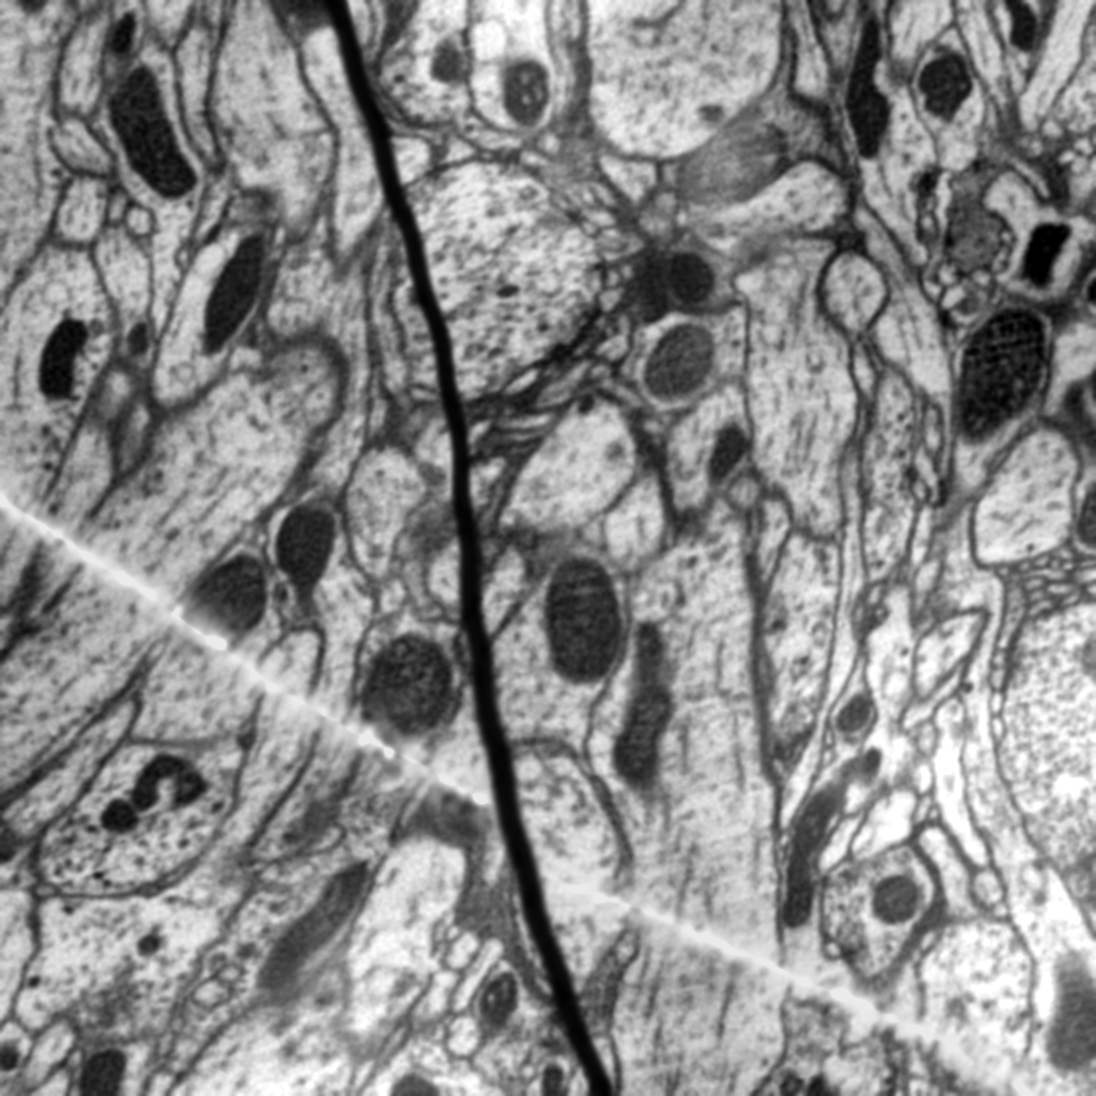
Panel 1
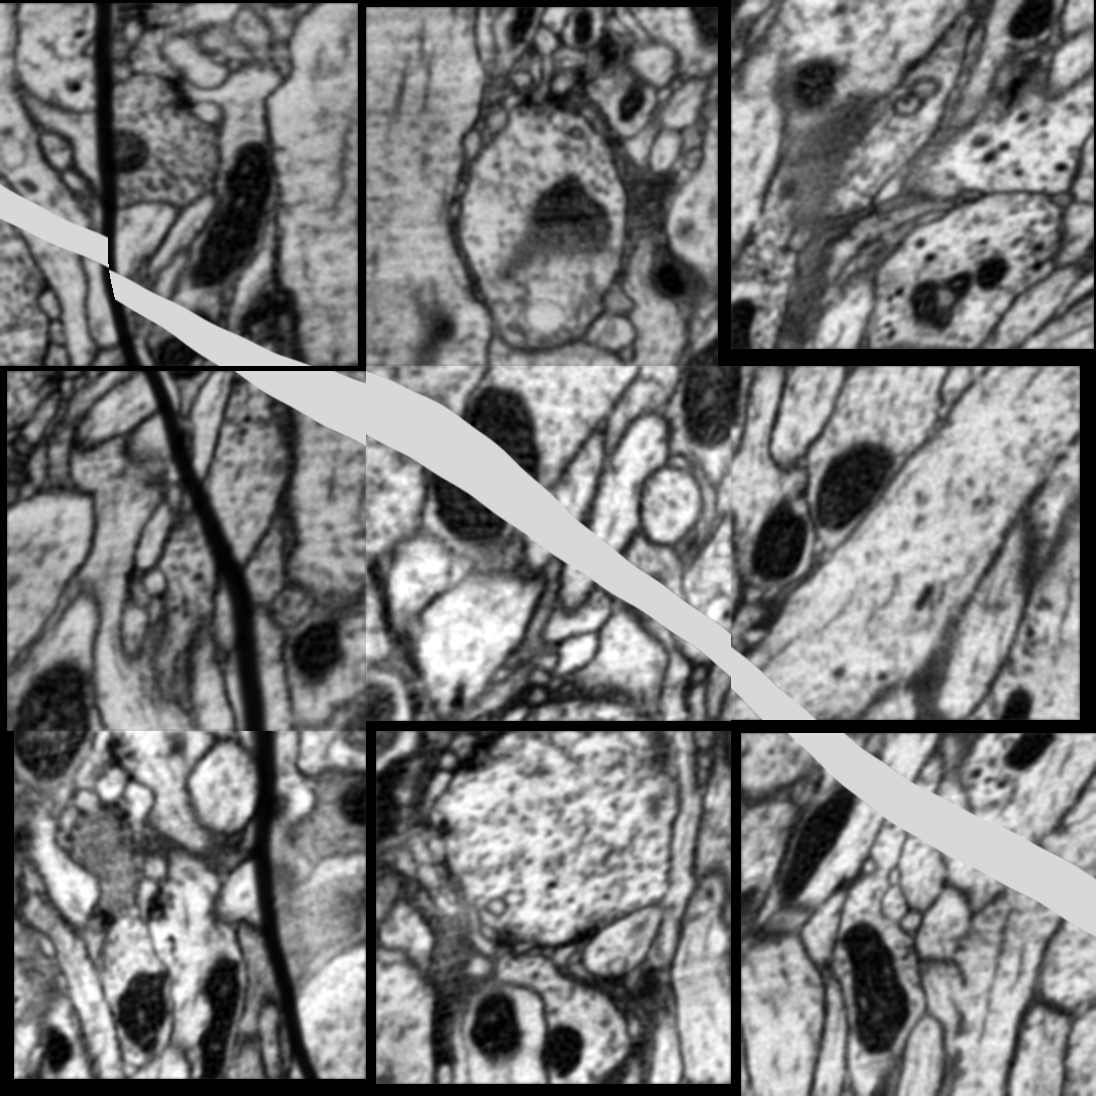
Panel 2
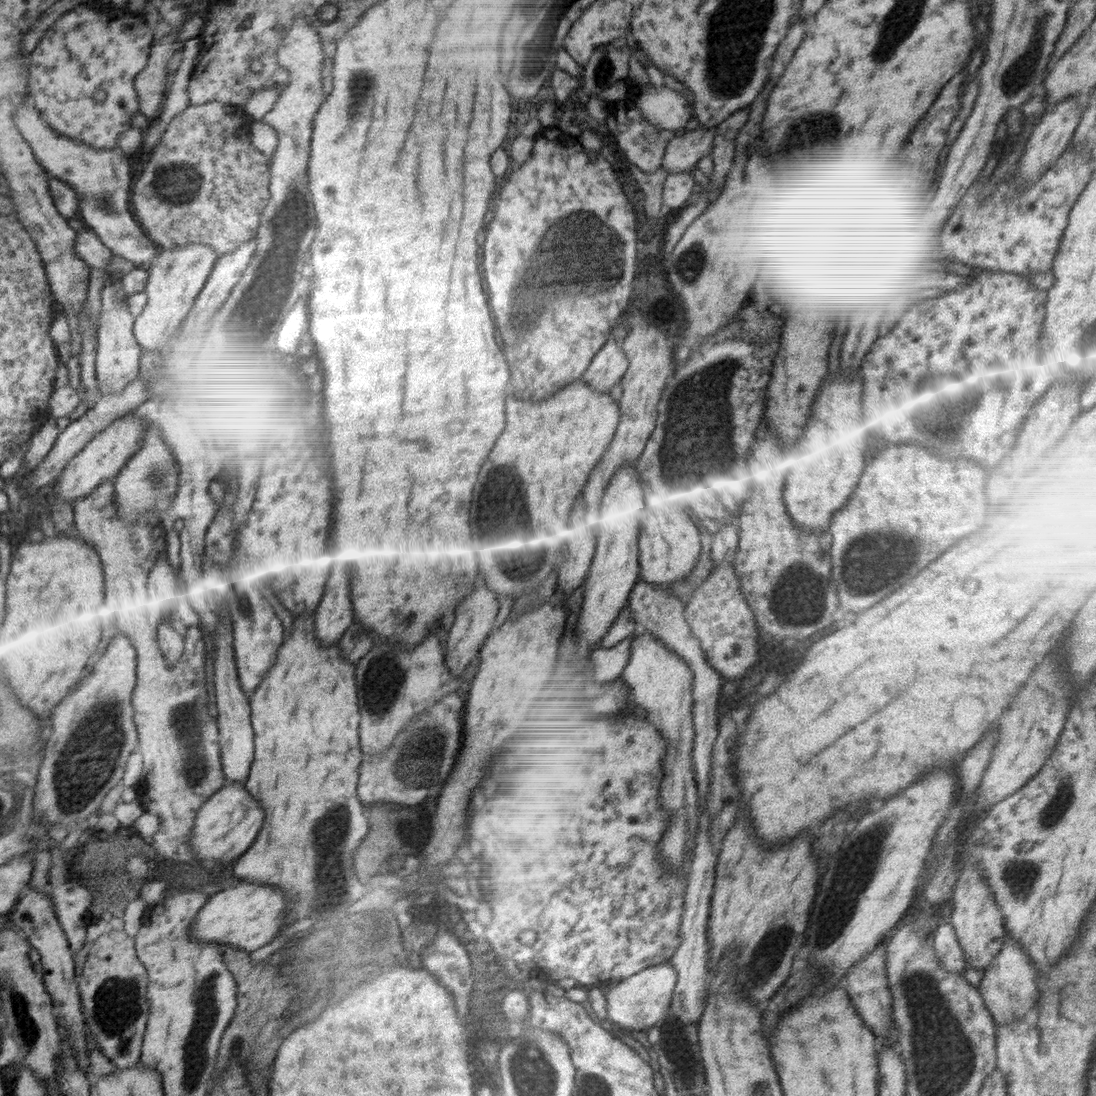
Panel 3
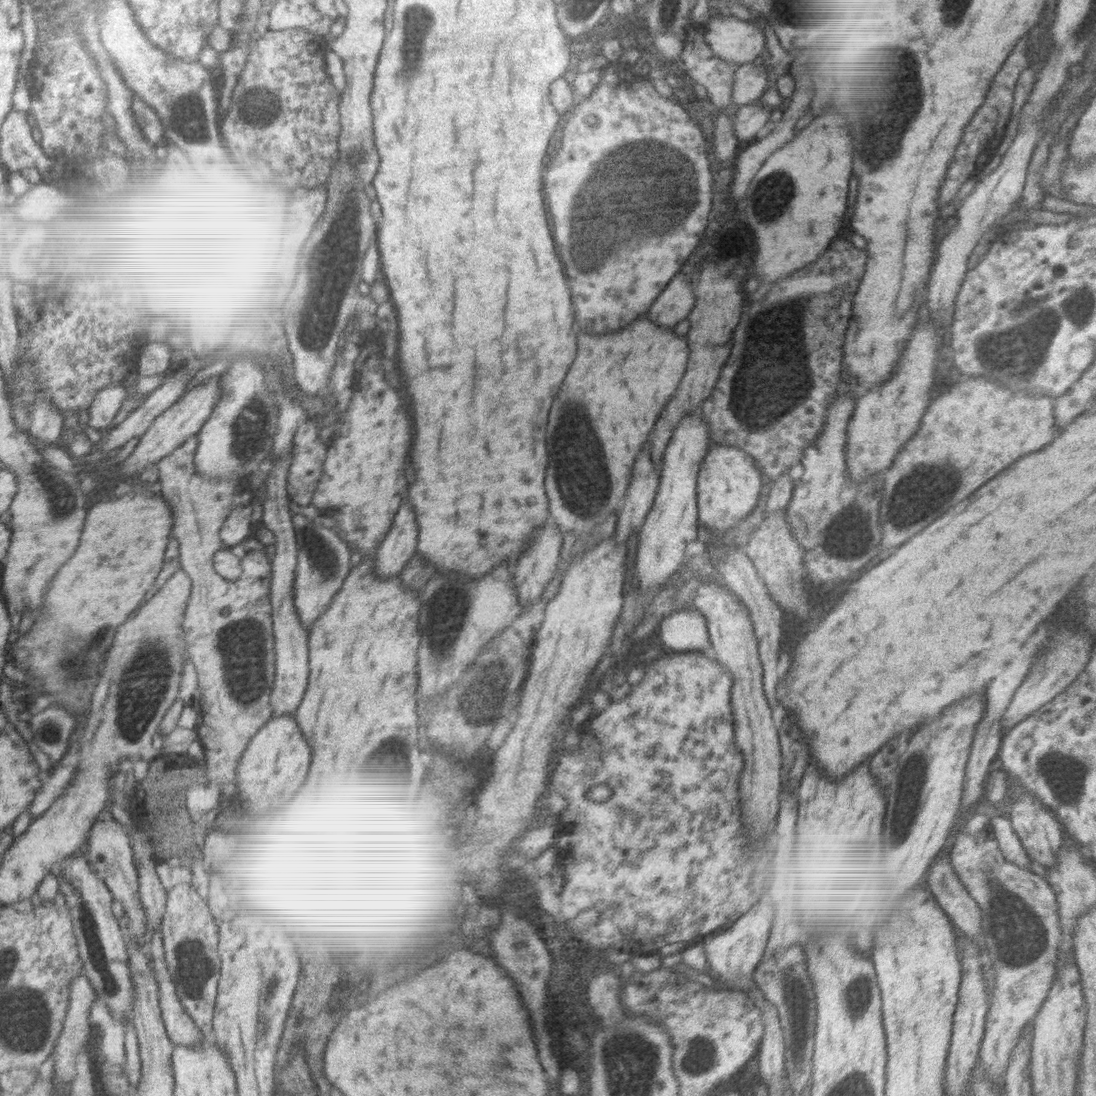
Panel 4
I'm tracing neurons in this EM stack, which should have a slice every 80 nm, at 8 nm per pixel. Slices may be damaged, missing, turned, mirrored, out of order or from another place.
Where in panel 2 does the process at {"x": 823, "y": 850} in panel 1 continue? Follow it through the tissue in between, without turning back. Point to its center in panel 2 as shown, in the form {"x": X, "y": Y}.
{"x": 191, "y": 221}

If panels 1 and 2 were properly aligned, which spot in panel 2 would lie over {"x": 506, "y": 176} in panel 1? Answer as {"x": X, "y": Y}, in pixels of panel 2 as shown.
{"x": 517, "y": 927}

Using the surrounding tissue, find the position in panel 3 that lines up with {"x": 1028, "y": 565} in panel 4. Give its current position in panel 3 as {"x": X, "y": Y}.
{"x": 991, "y": 647}

